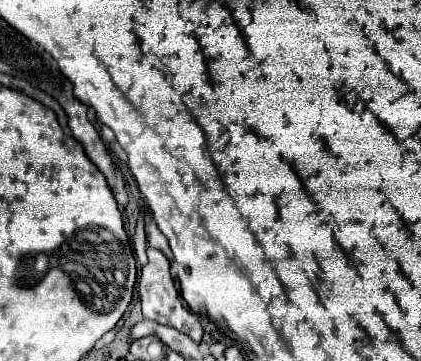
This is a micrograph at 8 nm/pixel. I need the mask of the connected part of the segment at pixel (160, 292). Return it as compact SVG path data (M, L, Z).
M148 248L148 264L142 268L142 274L138 278L138 296L142 302L142 314L146 320L154 320L172 328L178 328L180 332L188 334L194 342L202 340L202 324L198 320L198 316L186 308L184 300L180 298L174 280L170 276L170 262L168 258L154 248Z

